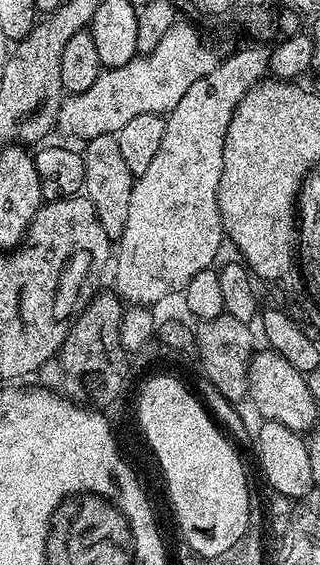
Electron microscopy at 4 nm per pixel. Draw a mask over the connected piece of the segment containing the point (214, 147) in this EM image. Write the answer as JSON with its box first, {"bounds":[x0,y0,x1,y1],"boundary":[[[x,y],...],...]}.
{"bounds":[113,45,272,305],"boundary":[[[267,45],[251,46],[255,47],[243,47],[240,51],[233,52],[228,59],[220,58],[216,62],[215,68],[209,73],[205,73],[205,77],[201,77],[201,81],[193,81],[193,85],[189,85],[185,97],[181,97],[181,101],[177,101],[177,109],[173,109],[166,116],[165,137],[161,137],[161,145],[157,149],[153,161],[149,164],[149,169],[145,169],[145,173],[141,173],[136,178],[133,193],[129,197],[129,221],[125,221],[125,233],[121,233],[121,237],[117,241],[117,250],[113,255],[113,271],[115,267],[115,284],[113,284],[113,287],[119,298],[128,304],[156,305],[155,303],[169,298],[170,295],[178,296],[189,285],[189,281],[193,277],[197,277],[197,273],[201,273],[205,268],[216,262],[214,259],[219,255],[219,246],[225,243],[223,214],[219,211],[219,186],[221,185],[221,169],[225,157],[225,137],[229,133],[229,125],[233,121],[233,113],[237,109],[241,97],[245,97],[245,93],[250,87],[256,87],[258,83],[263,82],[271,66],[272,48]]]}

